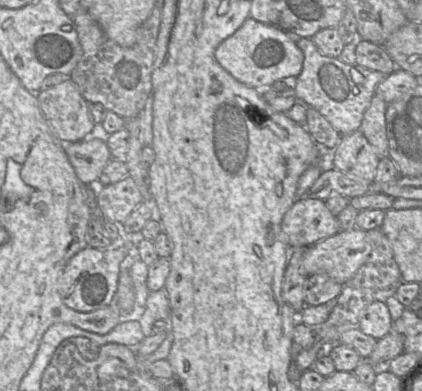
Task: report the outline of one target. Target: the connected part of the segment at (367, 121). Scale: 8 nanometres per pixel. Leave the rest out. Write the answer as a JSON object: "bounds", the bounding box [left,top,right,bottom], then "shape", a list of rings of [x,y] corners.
{"bounds":[360,94,389,158],"shape":[[[374,94],[364,113],[360,130],[368,142],[377,149],[381,158],[389,156],[389,142],[386,130],[387,103]]]}

